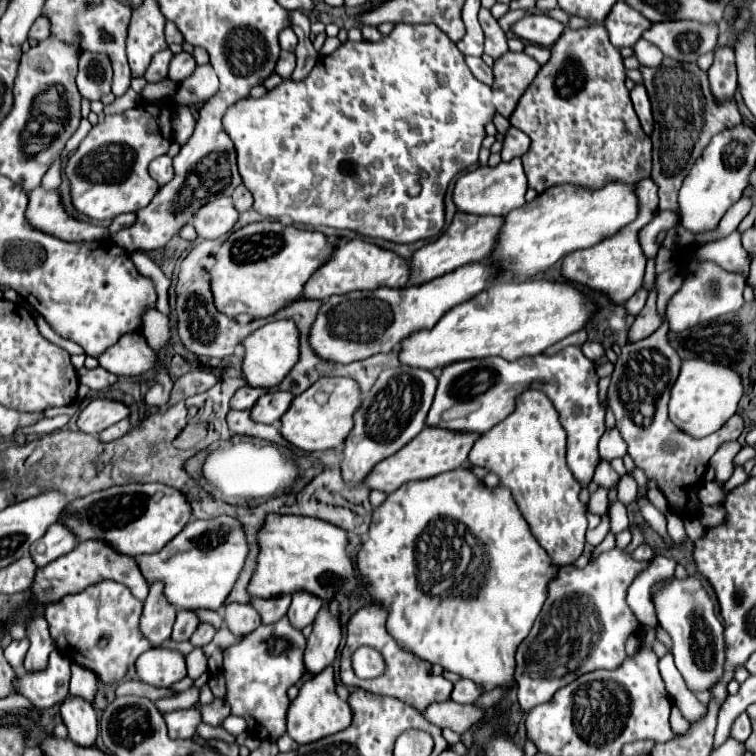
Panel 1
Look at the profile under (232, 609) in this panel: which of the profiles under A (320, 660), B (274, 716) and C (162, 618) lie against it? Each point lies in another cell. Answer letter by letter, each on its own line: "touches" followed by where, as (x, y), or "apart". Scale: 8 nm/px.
A: apart
B: touches (251, 630)
C: apart

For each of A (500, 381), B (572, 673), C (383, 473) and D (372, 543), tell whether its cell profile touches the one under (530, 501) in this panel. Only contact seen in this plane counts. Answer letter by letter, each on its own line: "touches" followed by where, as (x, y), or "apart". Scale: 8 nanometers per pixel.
A: touches (560, 424)
B: touches (566, 565)
C: touches (470, 449)
D: touches (528, 526)

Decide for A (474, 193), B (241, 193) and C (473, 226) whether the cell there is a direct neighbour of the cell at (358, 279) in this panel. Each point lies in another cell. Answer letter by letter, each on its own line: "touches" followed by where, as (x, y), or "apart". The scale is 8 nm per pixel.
A: apart
B: apart
C: touches (410, 272)

